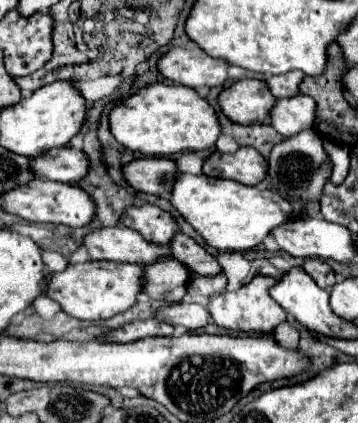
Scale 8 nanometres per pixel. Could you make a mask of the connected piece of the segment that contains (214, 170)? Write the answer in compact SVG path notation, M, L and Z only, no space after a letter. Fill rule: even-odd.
M240 147L236 153L218 153L214 151L206 163L204 173L208 177L232 179L244 185L256 185L268 175L266 159L252 147Z

